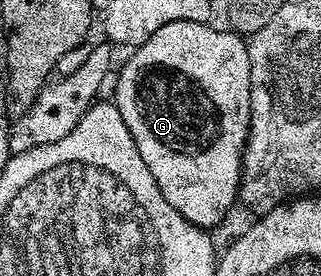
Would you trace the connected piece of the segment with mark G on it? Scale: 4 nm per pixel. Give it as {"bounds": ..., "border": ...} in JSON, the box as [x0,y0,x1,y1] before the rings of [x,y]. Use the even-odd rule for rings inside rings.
{"bounds":[115,21,251,231],"border":[[[176,21],[167,23],[151,35],[143,44],[136,46],[133,53],[125,61],[121,74],[117,77],[117,98],[115,104],[119,115],[123,115],[123,123],[127,123],[127,131],[131,131],[131,139],[135,139],[139,155],[147,163],[147,171],[155,179],[159,191],[163,191],[163,199],[183,215],[191,224],[206,231],[212,230],[212,225],[217,225],[229,213],[229,208],[239,201],[241,191],[241,157],[245,153],[245,142],[249,139],[249,120],[251,119],[251,67],[249,66],[248,44],[236,32],[228,28],[216,29],[213,23],[203,21]]]}

